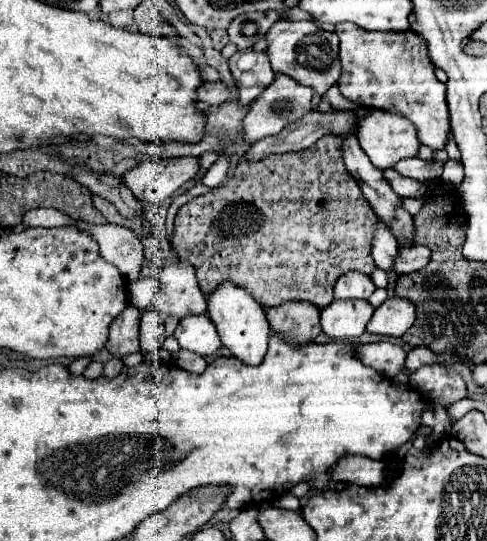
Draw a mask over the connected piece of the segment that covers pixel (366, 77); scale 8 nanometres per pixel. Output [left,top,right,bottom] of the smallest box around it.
[336,23,450,149]

